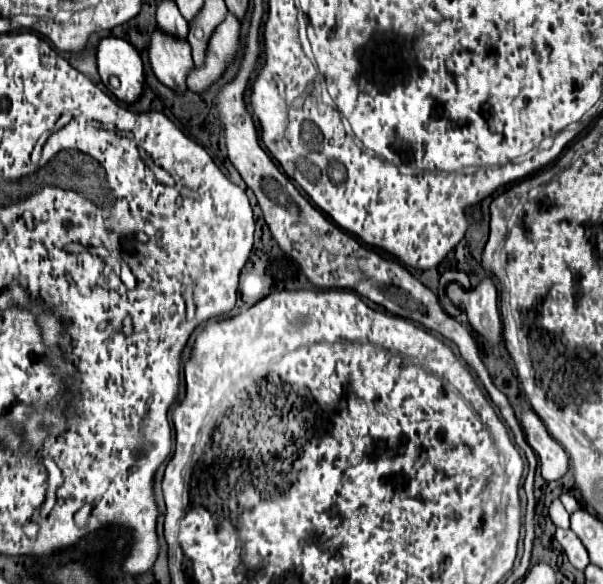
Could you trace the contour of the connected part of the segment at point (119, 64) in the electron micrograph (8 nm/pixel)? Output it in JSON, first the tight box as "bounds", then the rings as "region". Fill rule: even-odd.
{"bounds":[97,37,145,103],"region":[[[105,37],[97,47],[97,65],[103,85],[123,103],[135,103],[145,89],[145,67],[139,51],[125,39]],[[111,77],[119,79],[117,89],[109,85]]]}

